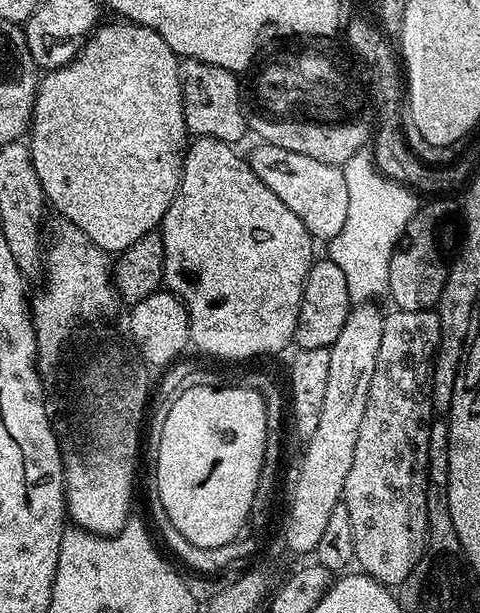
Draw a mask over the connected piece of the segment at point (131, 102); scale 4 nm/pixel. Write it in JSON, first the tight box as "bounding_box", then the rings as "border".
{"bounding_box":[29,22,189,254],"border":[[[117,22],[96,27],[93,35],[83,45],[78,56],[70,60],[64,68],[48,71],[39,81],[39,92],[35,95],[35,115],[32,117],[29,129],[29,147],[33,166],[37,166],[37,178],[41,178],[43,194],[48,205],[60,213],[62,219],[73,222],[86,236],[108,254],[118,254],[125,251],[137,238],[156,231],[162,225],[165,214],[173,202],[179,189],[179,179],[183,173],[183,157],[189,147],[189,133],[185,126],[183,113],[183,87],[179,77],[180,57],[175,55],[166,42],[151,28],[142,24]]]}

